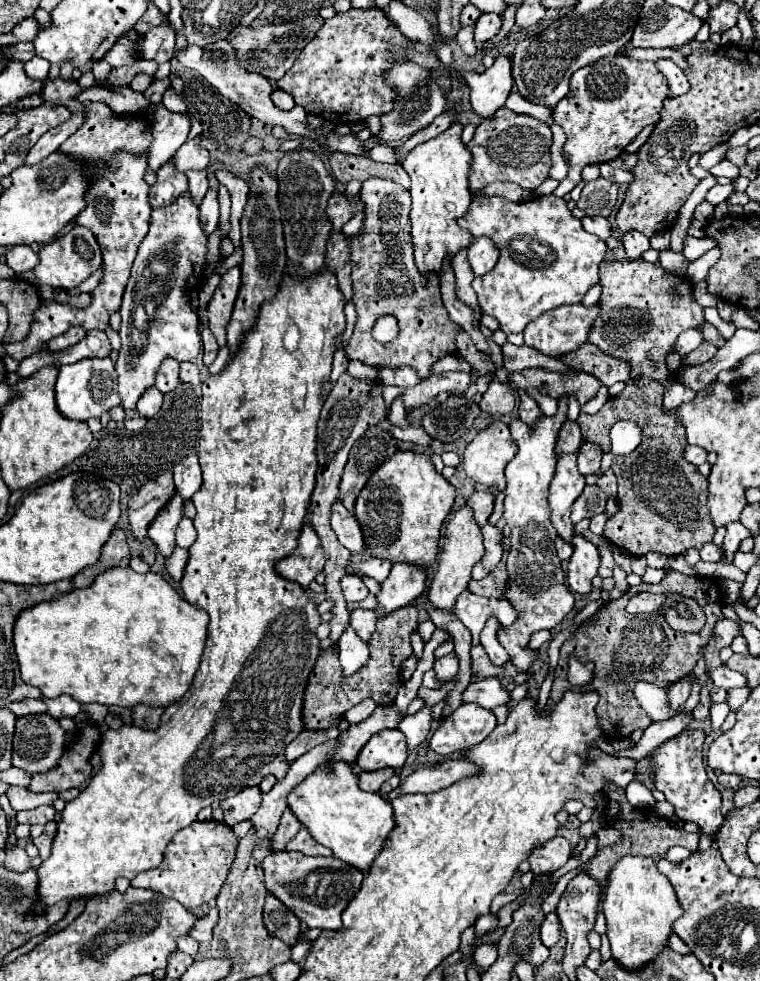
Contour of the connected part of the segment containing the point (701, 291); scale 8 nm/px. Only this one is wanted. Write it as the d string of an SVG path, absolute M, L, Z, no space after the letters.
M700 281L693 285L694 298L700 305L708 307L715 307L718 302L718 298L707 292L707 285L705 281Z

